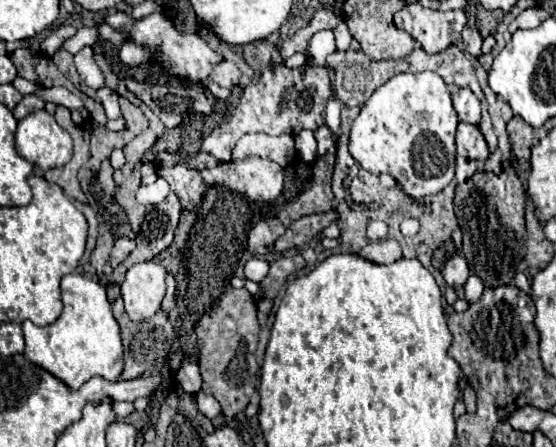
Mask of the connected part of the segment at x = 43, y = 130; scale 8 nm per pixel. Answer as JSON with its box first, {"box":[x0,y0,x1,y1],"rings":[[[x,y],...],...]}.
{"box":[16,109,72,171],"rings":[[[40,109],[18,121],[16,149],[40,171],[48,171],[72,159],[72,137],[56,123],[54,115]]]}

